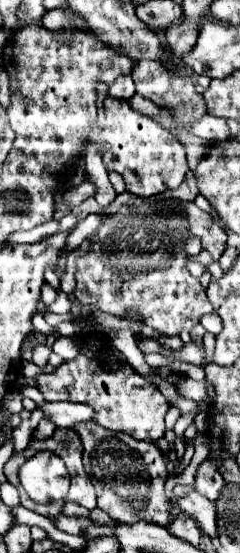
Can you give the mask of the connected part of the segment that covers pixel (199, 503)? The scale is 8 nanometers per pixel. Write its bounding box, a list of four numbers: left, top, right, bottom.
[177,491,217,537]

